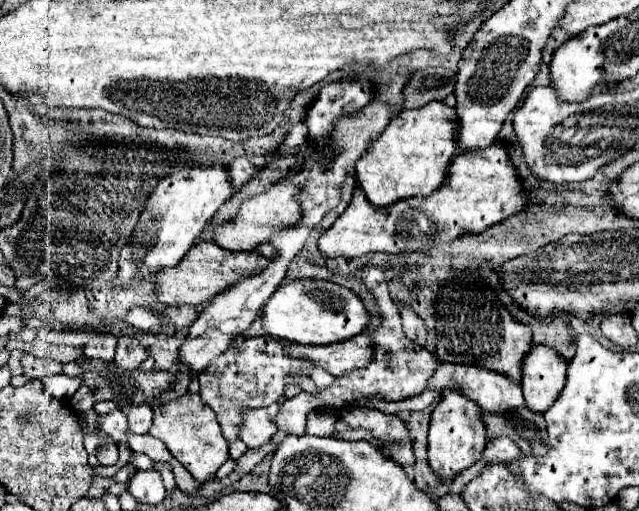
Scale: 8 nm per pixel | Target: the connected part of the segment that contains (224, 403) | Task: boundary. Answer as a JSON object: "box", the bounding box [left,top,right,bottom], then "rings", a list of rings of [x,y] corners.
{"box":[199,335,313,441],"rings":[[[271,335],[247,337],[239,347],[231,347],[215,361],[199,373],[201,383],[201,399],[217,413],[217,421],[223,429],[223,437],[227,441],[237,439],[241,409],[245,407],[267,407],[275,403],[285,393],[285,377],[291,373],[309,375],[313,365],[307,361],[295,361],[283,355],[281,345]]]}

